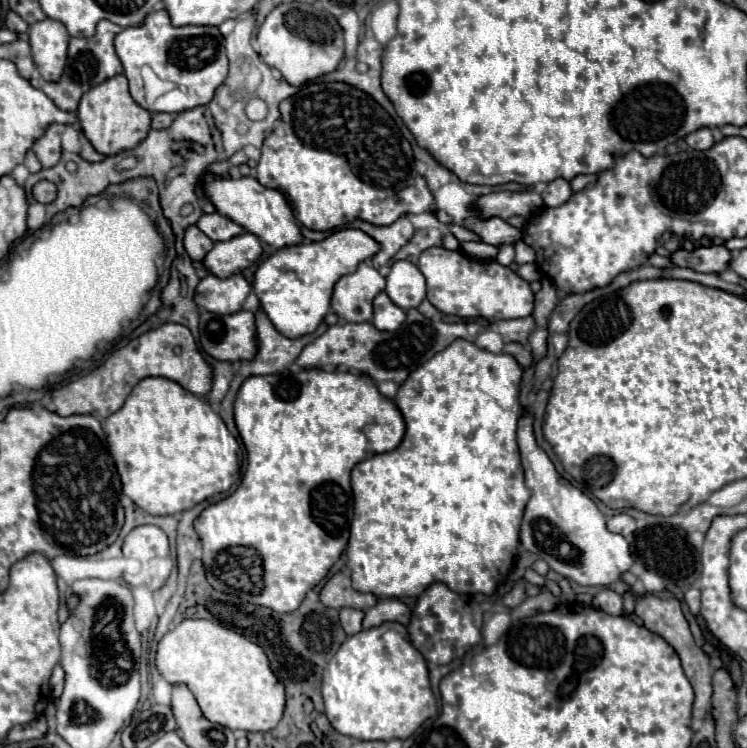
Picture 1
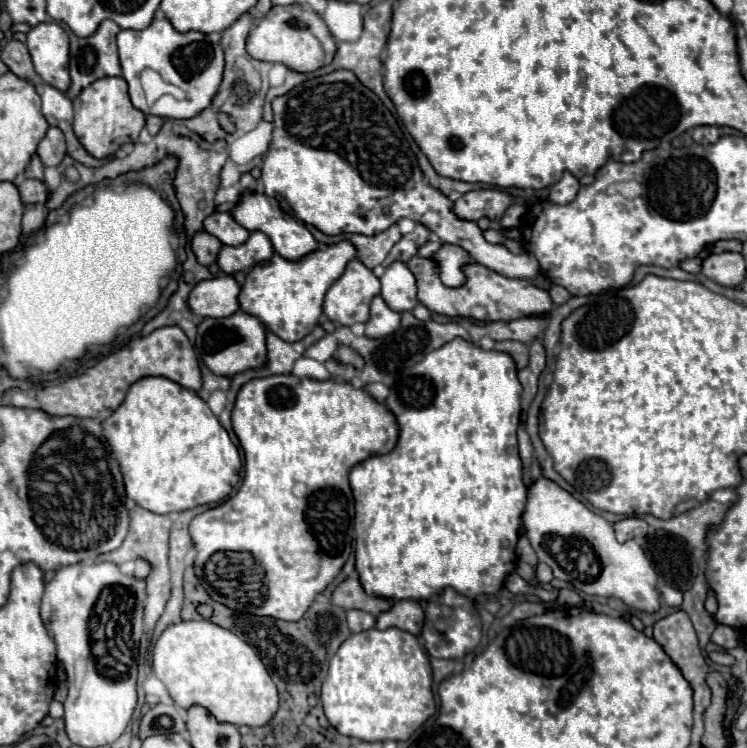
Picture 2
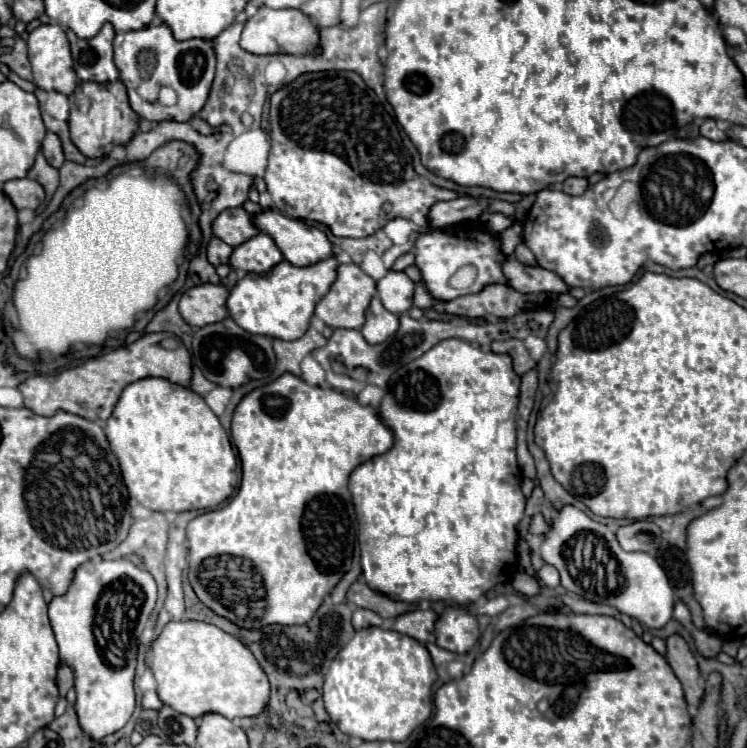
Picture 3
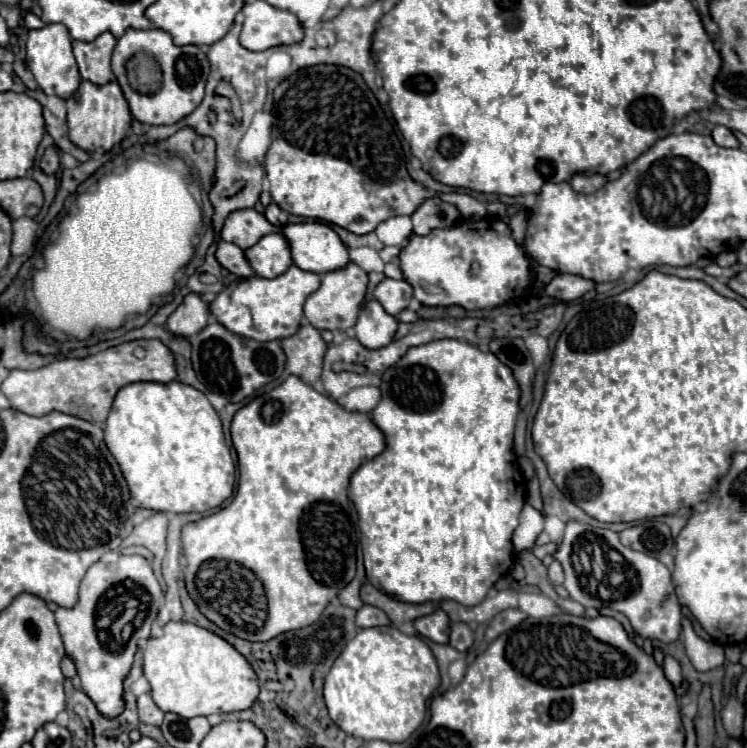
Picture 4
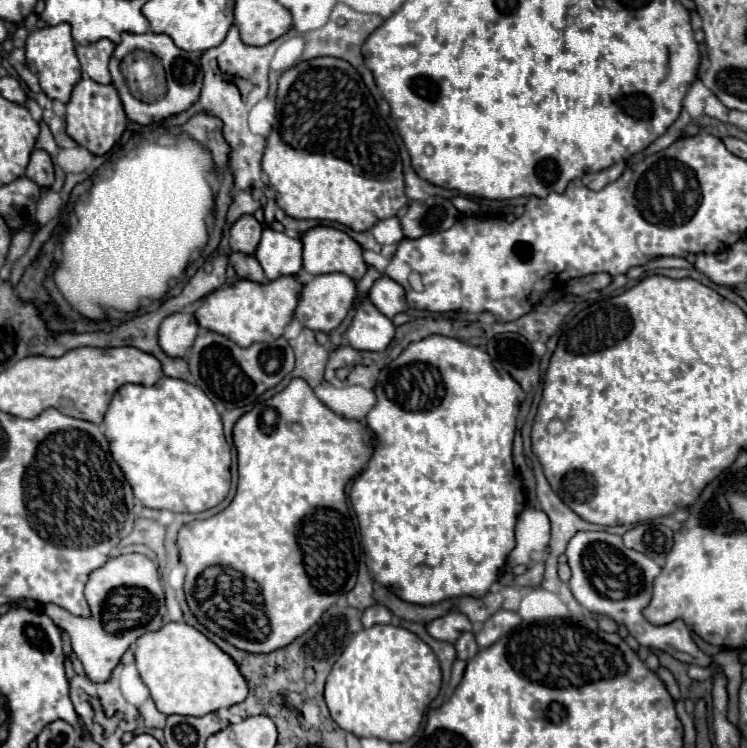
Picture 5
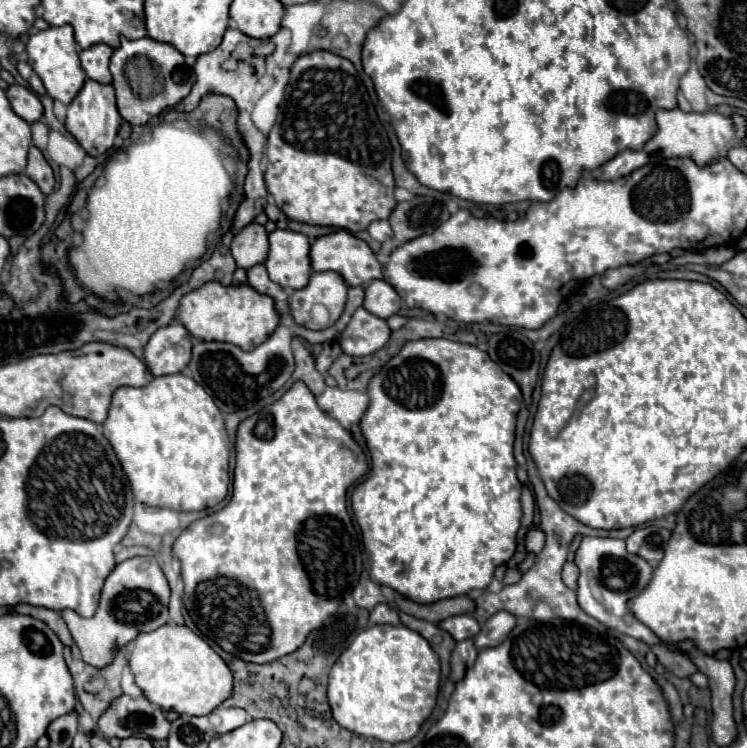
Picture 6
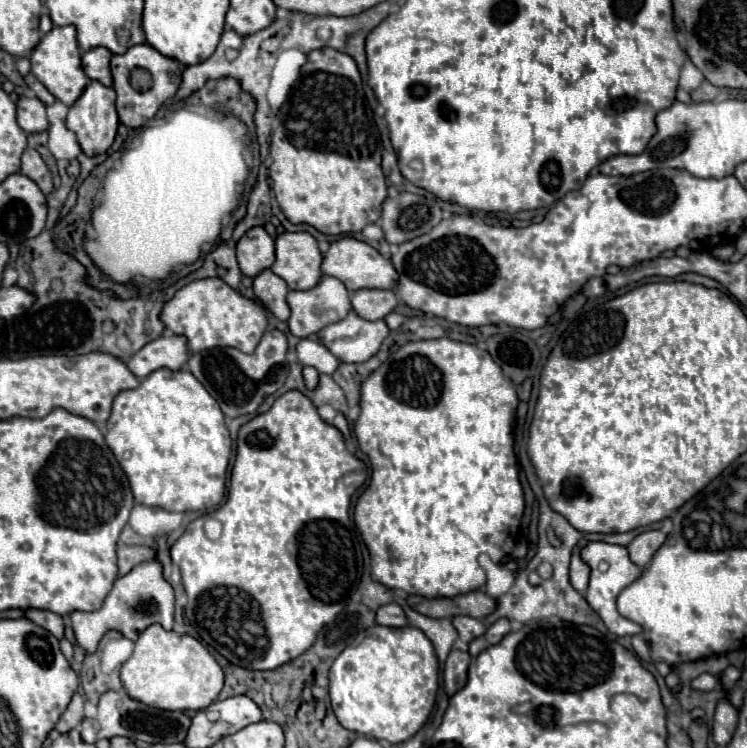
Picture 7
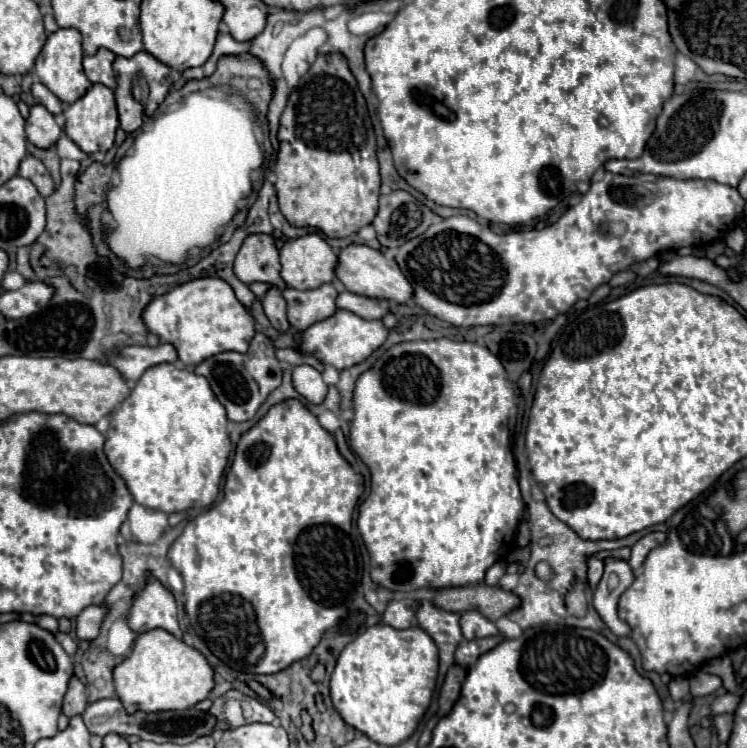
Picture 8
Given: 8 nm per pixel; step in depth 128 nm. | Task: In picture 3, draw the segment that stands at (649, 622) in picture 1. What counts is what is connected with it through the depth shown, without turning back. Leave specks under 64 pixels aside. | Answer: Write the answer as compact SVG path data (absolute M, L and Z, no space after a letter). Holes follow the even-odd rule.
M670 636L666 640L666 646L668 646L666 660L682 684L688 706L698 706L704 696L704 686L702 686L702 676L698 672L696 660L694 660L686 640L682 636Z

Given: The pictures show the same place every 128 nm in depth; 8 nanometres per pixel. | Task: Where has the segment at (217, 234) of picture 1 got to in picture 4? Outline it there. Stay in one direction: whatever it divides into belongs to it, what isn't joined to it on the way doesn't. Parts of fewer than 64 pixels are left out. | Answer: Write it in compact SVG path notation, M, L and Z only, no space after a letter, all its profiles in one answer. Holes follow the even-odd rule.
M248 208L248 210L232 212L232 216L228 216L228 220L224 222L224 228L222 228L222 240L232 242L232 244L240 246L242 250L248 250L262 236L266 236L268 232L274 232L274 230L278 230L278 228L272 226L264 214L256 212L254 208Z

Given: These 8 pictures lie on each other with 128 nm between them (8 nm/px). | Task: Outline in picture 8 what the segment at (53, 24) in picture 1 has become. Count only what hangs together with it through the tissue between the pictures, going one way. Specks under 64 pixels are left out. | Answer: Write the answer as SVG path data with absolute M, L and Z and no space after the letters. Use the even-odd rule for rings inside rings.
M60 28L60 30L56 30L54 34L48 36L48 40L46 40L42 52L40 52L40 56L36 58L34 74L62 102L72 104L78 98L82 98L86 94L86 90L92 86L92 82L86 78L86 74L82 70L82 58L84 58L84 52L82 52L82 34L78 30L74 30L74 28Z

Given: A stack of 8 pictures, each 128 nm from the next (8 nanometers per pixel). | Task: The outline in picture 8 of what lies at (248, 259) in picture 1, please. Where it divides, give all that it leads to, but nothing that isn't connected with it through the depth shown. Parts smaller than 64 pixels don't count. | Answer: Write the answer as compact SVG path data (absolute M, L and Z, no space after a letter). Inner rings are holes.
M318 234L288 240L280 250L282 278L290 288L310 290L336 280L338 254Z

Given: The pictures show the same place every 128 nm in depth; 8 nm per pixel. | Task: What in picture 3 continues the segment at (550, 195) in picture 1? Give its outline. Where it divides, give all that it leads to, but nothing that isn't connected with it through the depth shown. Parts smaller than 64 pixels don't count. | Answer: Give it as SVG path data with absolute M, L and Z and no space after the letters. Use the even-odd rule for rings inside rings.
M568 178L568 180L564 180L564 184L562 184L562 190L568 192L570 196L578 196L578 194L582 194L586 188L588 188L588 178Z

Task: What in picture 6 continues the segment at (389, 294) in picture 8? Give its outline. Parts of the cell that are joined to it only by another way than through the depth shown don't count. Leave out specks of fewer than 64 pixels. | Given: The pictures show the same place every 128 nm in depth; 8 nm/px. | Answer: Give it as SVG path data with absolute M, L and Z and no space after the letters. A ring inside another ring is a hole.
M338 230L328 236L318 238L312 244L310 256L312 256L312 270L314 272L324 272L324 270L338 272L344 278L346 286L366 286L368 282L382 278L382 264L376 260L370 246L346 230Z

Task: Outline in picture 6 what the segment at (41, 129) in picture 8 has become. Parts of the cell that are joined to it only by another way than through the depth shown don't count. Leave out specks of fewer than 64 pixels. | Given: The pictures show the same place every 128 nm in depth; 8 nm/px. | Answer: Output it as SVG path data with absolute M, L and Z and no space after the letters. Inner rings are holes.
M14 84L14 86L10 86L6 90L6 94L8 94L8 100L10 100L12 110L14 110L16 116L20 116L22 120L26 120L28 124L38 122L42 118L44 108L40 104L40 98L34 92L26 90L24 86Z

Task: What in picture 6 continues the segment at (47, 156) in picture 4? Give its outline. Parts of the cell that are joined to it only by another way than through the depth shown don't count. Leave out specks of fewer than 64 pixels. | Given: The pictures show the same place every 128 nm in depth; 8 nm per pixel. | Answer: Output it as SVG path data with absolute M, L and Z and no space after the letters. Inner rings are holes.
M36 146L30 148L28 166L26 166L24 174L26 174L28 178L36 180L38 188L40 188L44 194L50 194L50 192L54 190L54 184L56 184L56 182L54 182L54 172L52 172L50 164L44 160L42 152L40 152Z

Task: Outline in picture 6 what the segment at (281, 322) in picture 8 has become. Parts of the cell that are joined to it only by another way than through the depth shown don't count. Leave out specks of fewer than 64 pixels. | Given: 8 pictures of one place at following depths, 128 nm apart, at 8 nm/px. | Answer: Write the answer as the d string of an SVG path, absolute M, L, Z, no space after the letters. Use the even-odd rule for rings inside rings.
M256 264L248 270L248 282L256 292L274 298L276 312L280 314L280 318L284 318L288 314L288 294L284 292L284 288L280 284L274 284L268 278L268 272L266 272L264 264Z

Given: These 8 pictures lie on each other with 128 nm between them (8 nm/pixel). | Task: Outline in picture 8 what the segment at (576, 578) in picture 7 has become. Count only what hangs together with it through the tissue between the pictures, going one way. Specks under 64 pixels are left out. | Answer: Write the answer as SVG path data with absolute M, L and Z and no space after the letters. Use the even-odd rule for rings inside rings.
M600 558L588 560L588 582L592 584L592 590L598 586L602 574L604 574L604 560L600 560Z

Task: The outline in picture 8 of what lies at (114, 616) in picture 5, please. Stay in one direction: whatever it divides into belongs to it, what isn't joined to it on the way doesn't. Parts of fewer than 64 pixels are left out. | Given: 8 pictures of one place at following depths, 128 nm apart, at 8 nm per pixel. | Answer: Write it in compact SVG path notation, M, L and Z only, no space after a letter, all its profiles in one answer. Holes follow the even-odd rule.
M148 582L132 602L130 610L130 628L136 634L164 628L176 638L182 638L178 618L176 618L176 602L170 590L166 590L160 582ZM88 606L78 614L76 632L80 640L94 640L98 636L100 624L104 620L104 606Z

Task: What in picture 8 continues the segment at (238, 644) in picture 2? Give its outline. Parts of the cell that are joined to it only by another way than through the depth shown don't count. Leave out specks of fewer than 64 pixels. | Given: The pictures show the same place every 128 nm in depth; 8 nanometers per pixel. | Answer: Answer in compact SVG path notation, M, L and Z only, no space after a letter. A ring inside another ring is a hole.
M156 628L144 634L138 634L132 654L128 658L124 658L114 670L114 688L116 694L120 698L120 702L124 704L128 714L134 714L138 710L142 712L166 712L166 710L180 710L180 708L190 708L194 704L198 704L200 700L208 698L214 686L214 672L208 664L208 660L194 648L190 648L188 644L184 644L182 640L178 640L176 636L172 636L170 632Z

